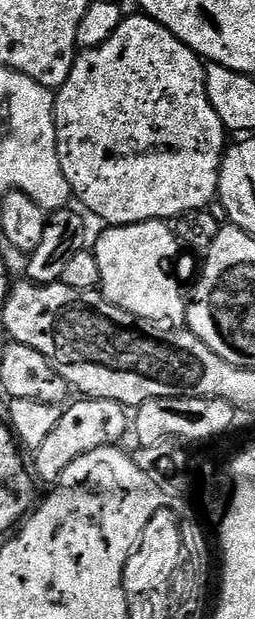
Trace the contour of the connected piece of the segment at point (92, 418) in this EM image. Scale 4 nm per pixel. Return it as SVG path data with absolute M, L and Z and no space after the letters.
M79 397L76 400L75 404L72 402L64 410L61 421L57 421L57 426L49 432L49 438L33 453L33 459L35 459L33 471L40 484L58 484L63 479L65 469L69 469L69 465L73 465L73 461L77 461L77 457L81 457L85 453L93 453L93 449L98 447L118 444L119 438L126 431L128 434L128 408L121 406L117 401L108 399Z

